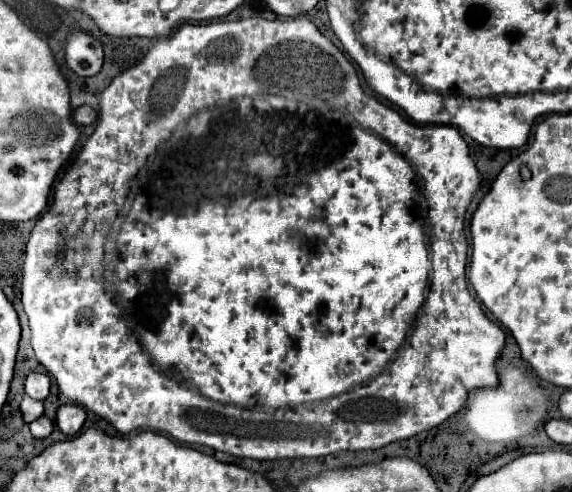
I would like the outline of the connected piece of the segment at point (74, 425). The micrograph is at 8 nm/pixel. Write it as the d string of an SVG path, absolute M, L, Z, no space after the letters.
M65 404L57 410L57 426L67 436L77 434L81 430L85 418L87 418L85 410L81 406L75 406L75 404Z

